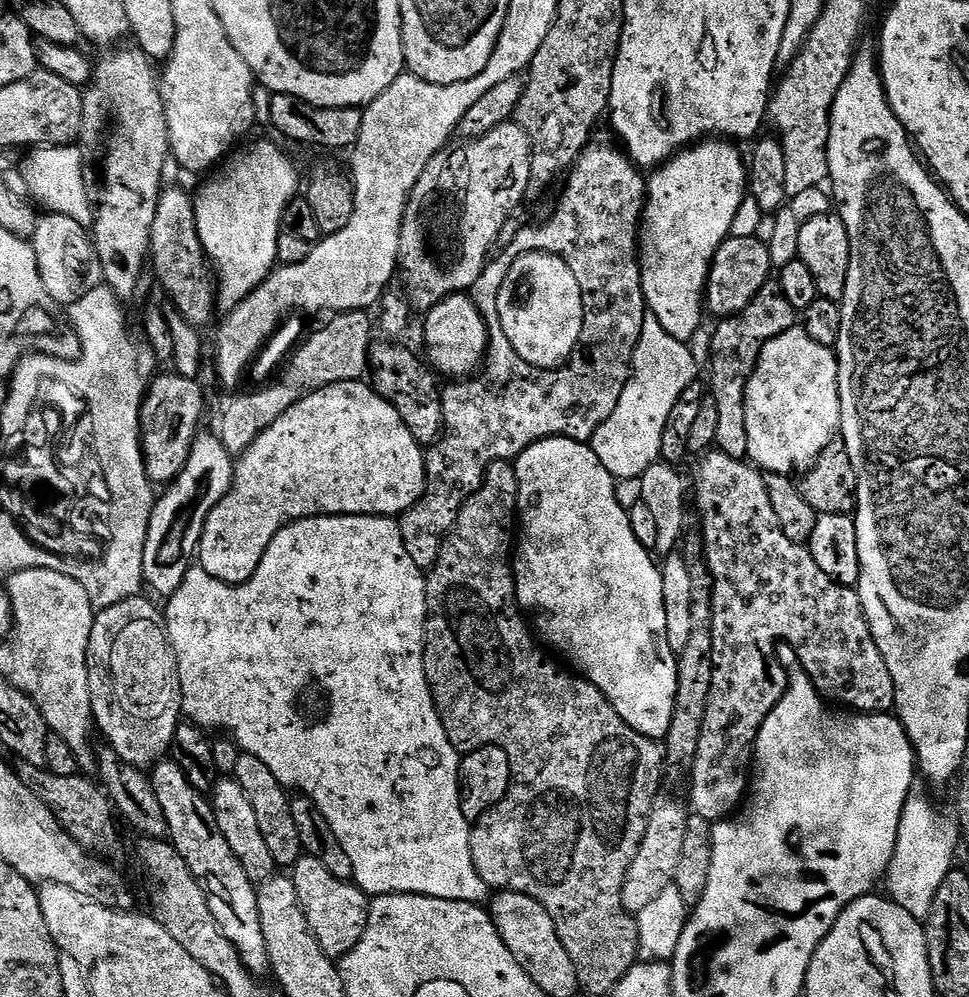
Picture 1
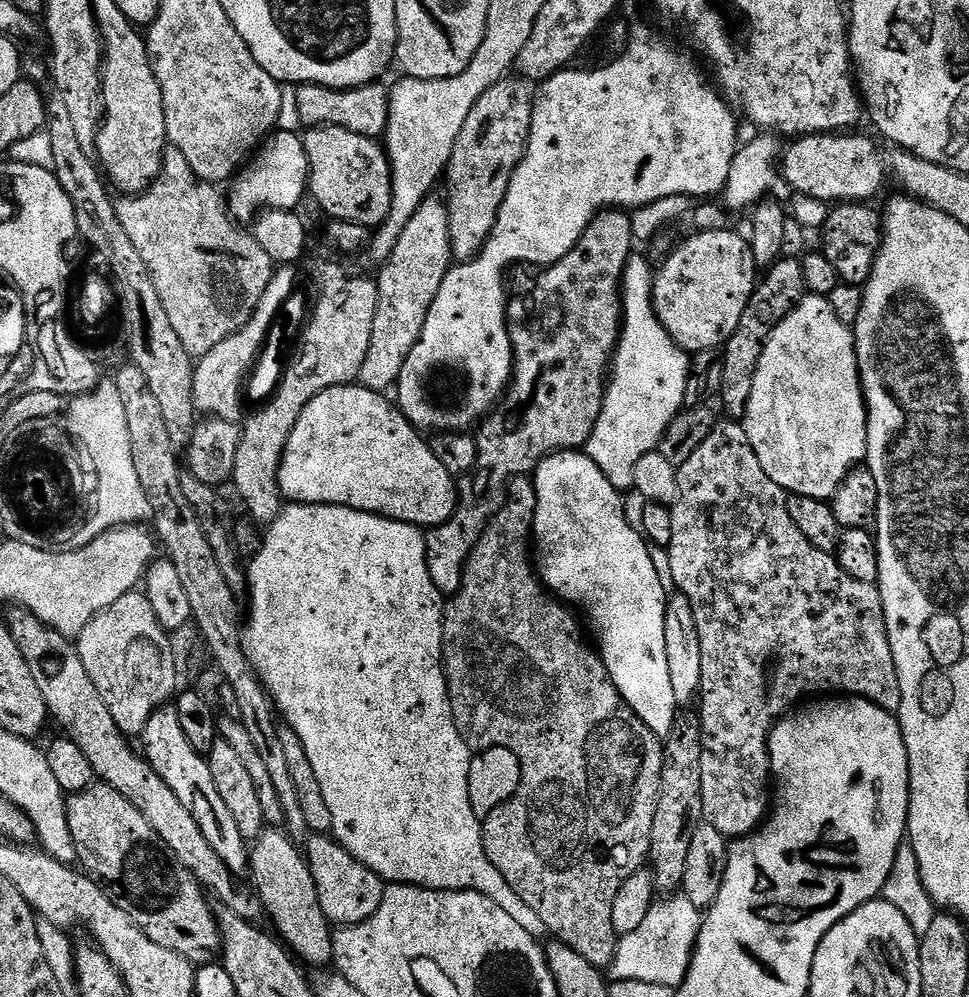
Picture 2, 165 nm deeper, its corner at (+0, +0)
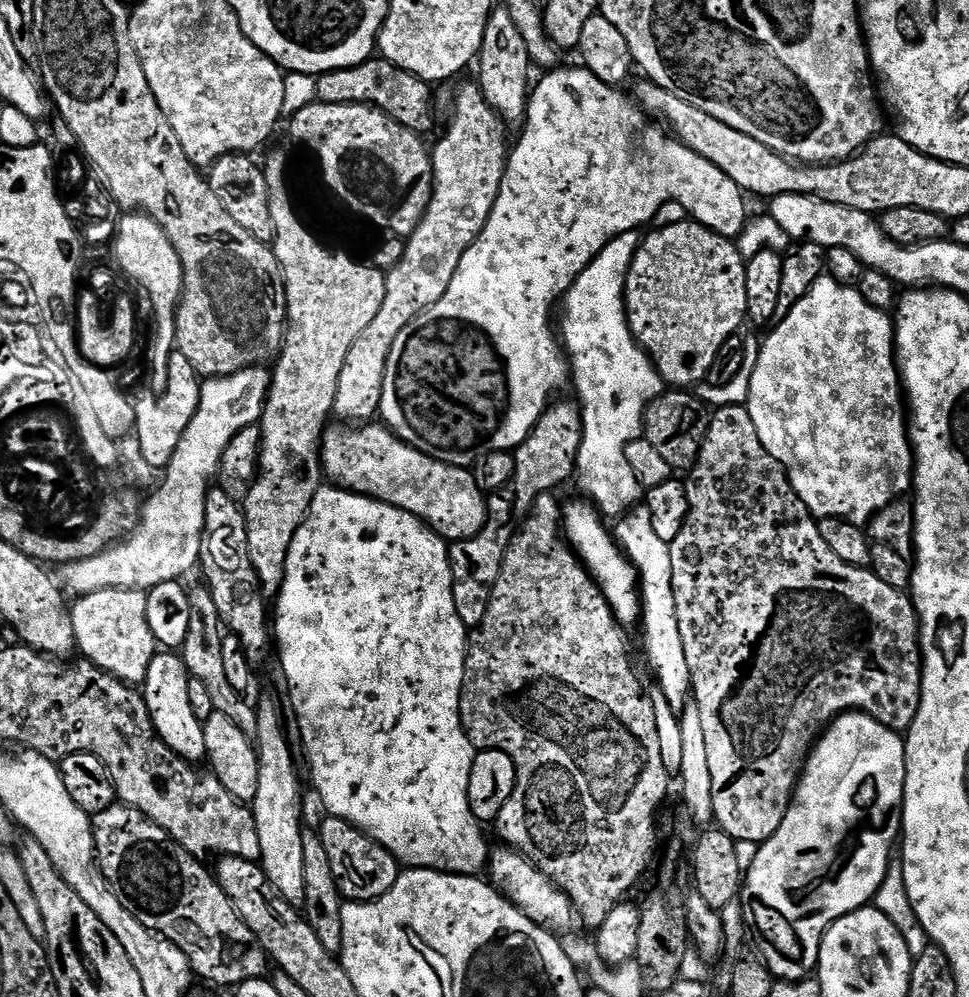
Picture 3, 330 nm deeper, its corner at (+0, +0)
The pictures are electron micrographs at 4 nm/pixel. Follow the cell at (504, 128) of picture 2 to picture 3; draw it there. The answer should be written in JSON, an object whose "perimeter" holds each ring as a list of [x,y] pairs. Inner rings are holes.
{"perimeter":[[[502,6],[493,7],[486,22],[486,34],[480,47],[478,65],[480,77],[478,83],[486,102],[500,114],[505,125],[523,125],[524,117],[528,115],[528,97],[530,95],[530,69],[524,64],[526,41],[518,26],[514,26],[514,18],[510,18],[510,10]]]}

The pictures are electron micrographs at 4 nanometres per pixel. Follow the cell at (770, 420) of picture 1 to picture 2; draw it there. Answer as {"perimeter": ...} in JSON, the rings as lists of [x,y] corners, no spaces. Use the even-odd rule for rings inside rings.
{"perimeter":[[[805,295],[804,301],[770,334],[762,350],[758,370],[754,374],[754,390],[750,390],[750,402],[746,406],[742,423],[746,430],[746,438],[750,438],[750,446],[754,446],[754,454],[758,454],[758,462],[762,462],[762,470],[766,470],[766,474],[770,474],[770,478],[774,478],[774,482],[778,482],[780,488],[794,496],[831,501],[840,489],[842,481],[852,473],[852,469],[865,463],[868,455],[868,408],[864,404],[864,391],[860,389],[856,337],[853,329],[835,314],[829,297]]]}

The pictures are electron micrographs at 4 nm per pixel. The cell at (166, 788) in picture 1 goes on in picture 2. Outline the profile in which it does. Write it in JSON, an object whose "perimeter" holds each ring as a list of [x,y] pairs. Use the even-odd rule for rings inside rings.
{"perimeter":[[[165,706],[160,708],[146,722],[142,733],[144,740],[143,755],[146,757],[149,766],[174,790],[174,795],[186,810],[194,816],[194,822],[198,824],[198,830],[202,830],[206,842],[210,842],[210,847],[222,862],[232,871],[232,875],[240,878],[244,872],[250,868],[250,844],[242,838],[242,830],[238,830],[238,825],[234,823],[234,817],[230,814],[226,802],[222,802],[222,797],[218,795],[217,788],[214,787],[214,777],[210,774],[210,766],[207,759],[186,739],[186,733],[182,730],[182,722],[178,722],[178,714],[175,707]]]}

